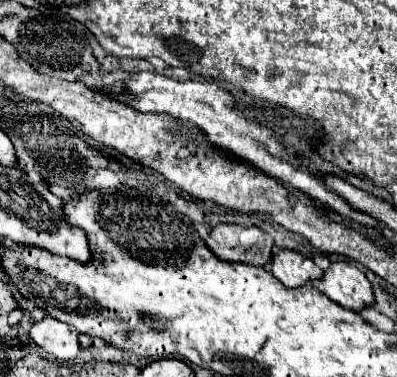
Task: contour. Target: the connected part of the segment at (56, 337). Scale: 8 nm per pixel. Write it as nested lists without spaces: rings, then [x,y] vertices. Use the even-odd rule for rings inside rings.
[[[44,316],[40,322],[32,324],[30,338],[56,360],[72,360],[80,352],[78,332],[50,316]]]

